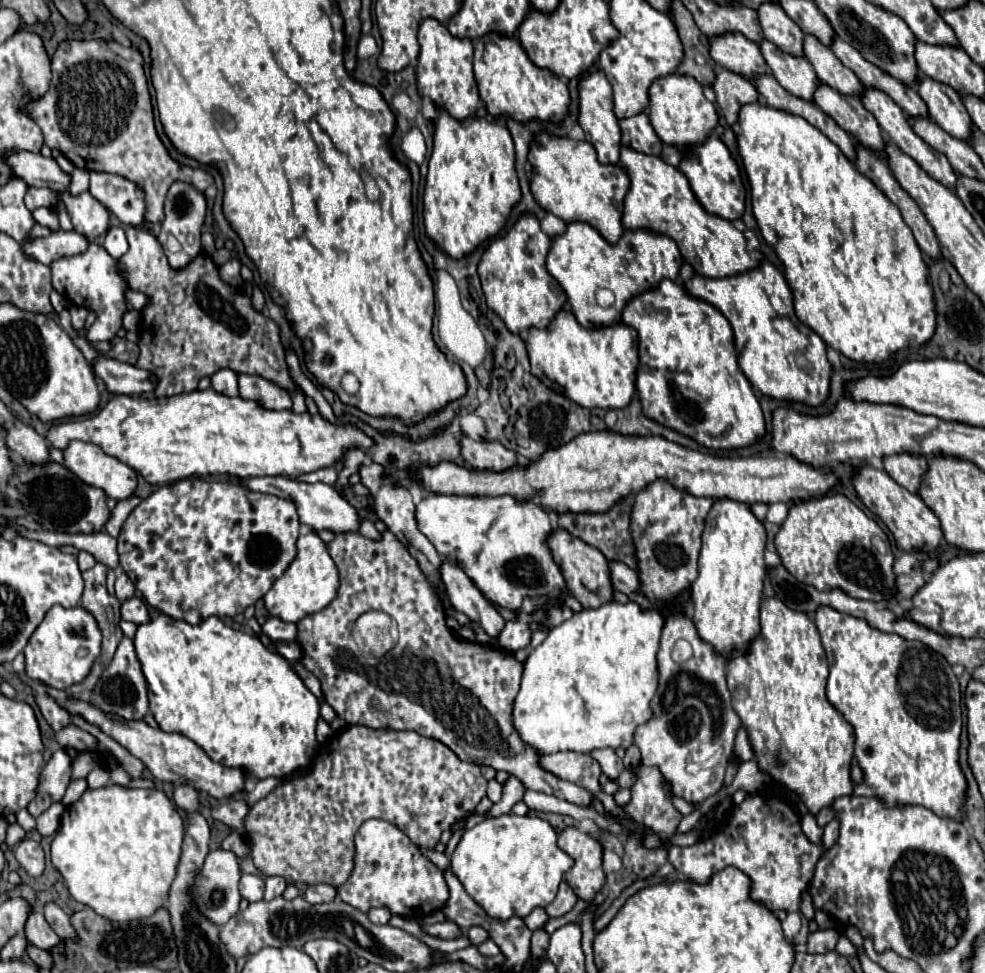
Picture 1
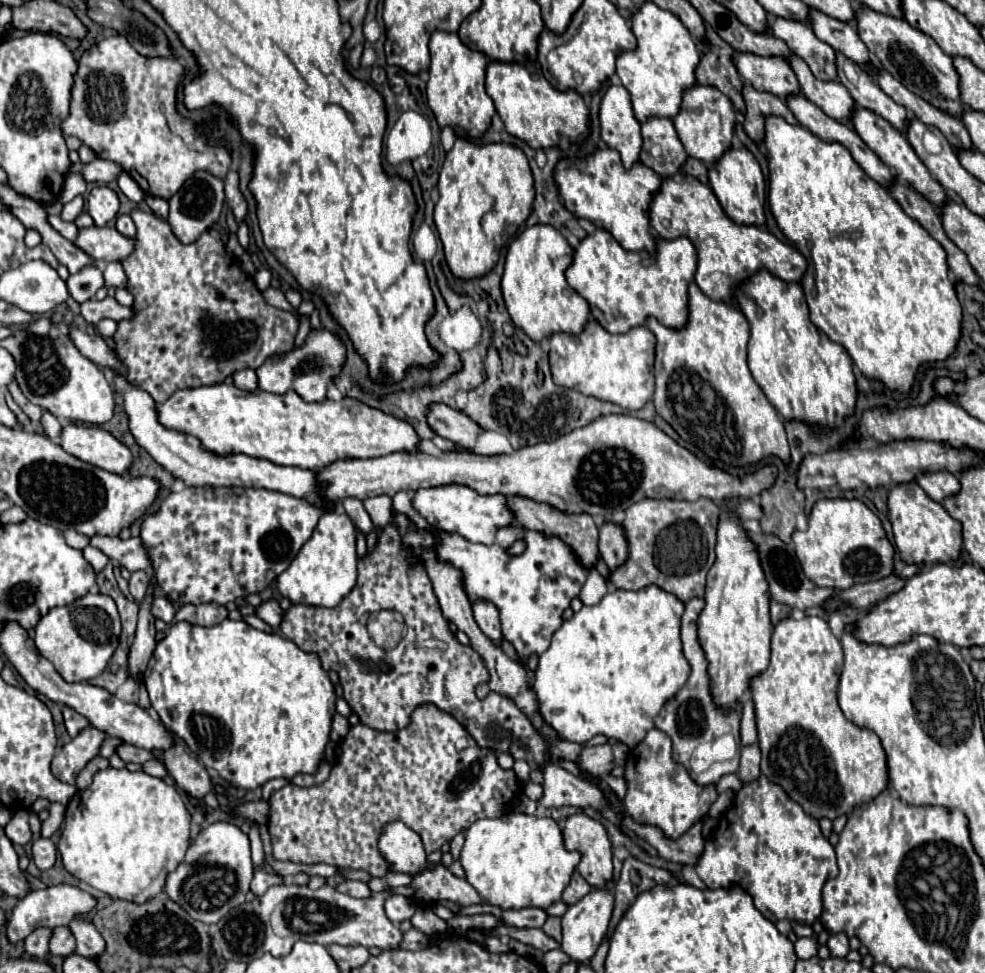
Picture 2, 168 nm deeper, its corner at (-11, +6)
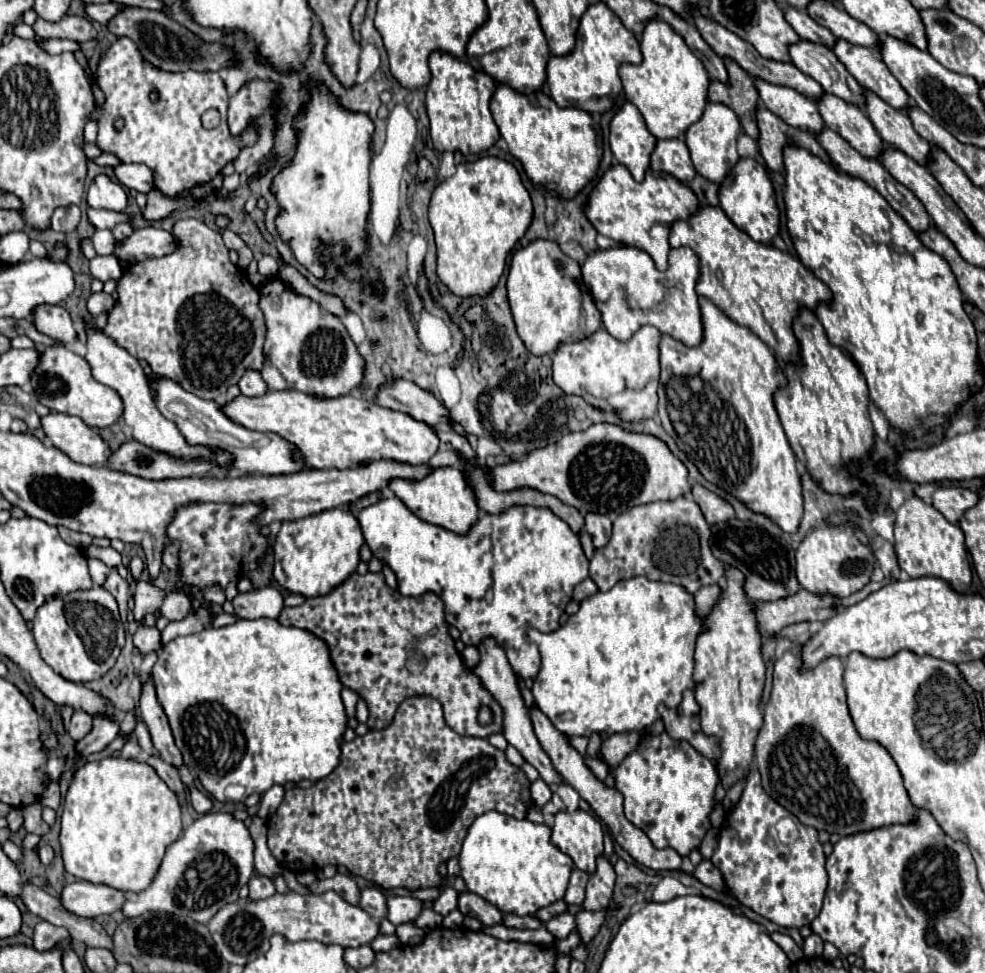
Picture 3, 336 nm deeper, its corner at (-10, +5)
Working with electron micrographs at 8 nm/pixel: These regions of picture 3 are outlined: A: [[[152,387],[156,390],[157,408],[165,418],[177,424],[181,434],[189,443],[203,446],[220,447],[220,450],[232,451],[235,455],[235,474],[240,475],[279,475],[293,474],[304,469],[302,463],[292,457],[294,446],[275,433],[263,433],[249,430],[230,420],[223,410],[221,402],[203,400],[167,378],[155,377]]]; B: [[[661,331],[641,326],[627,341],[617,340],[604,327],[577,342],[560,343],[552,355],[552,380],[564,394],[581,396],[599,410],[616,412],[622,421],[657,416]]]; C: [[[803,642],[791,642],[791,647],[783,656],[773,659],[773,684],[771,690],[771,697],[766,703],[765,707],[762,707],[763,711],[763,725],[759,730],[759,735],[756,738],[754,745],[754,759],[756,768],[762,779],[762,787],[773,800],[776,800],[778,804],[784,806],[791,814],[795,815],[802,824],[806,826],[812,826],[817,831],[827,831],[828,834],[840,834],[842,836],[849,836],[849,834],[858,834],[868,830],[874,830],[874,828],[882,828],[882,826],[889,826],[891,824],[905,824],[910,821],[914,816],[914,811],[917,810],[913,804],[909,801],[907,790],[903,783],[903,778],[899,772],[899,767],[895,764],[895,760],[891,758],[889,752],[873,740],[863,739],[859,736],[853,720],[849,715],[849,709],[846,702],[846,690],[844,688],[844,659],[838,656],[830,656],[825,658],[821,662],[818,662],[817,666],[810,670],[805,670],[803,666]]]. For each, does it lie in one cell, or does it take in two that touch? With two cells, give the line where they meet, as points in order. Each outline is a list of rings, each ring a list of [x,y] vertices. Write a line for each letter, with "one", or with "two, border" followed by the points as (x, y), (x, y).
A: one
B: one
C: one

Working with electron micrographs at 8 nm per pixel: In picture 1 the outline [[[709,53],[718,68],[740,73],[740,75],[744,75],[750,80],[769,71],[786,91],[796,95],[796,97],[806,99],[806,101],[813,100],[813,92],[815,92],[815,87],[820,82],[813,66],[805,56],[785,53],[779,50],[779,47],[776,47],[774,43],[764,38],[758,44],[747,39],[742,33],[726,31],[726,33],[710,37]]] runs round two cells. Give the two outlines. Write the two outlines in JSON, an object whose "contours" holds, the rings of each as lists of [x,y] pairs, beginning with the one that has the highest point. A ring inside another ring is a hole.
{"contours":[[[[737,31],[710,37],[709,53],[718,68],[740,73],[750,80],[769,71],[758,43]]],[[[764,38],[758,47],[768,65],[769,72],[786,91],[806,101],[813,100],[813,92],[820,81],[805,56],[785,53]]]]}

